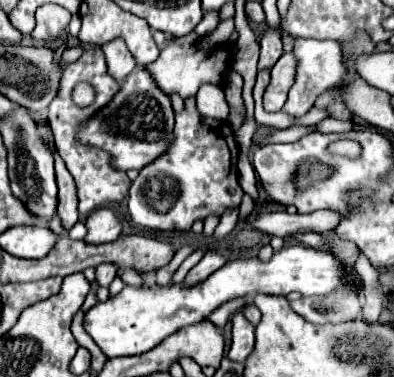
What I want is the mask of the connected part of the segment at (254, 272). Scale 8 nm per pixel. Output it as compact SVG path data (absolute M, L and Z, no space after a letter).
M292 245L274 253L268 263L262 263L256 257L228 261L224 267L220 267L206 281L198 283L192 289L184 287L182 283L164 287L146 285L140 289L126 285L106 303L96 303L92 309L88 309L82 325L108 359L140 355L156 347L164 337L172 335L174 331L204 321L216 307L234 297L244 297L256 291L268 291L270 295L288 295L292 291L298 291L306 297L330 295L336 293L338 287L344 283L350 283L352 287L356 285L356 293L364 293L364 283L360 279L354 279L352 267L344 265L336 255L332 255L330 251Z

